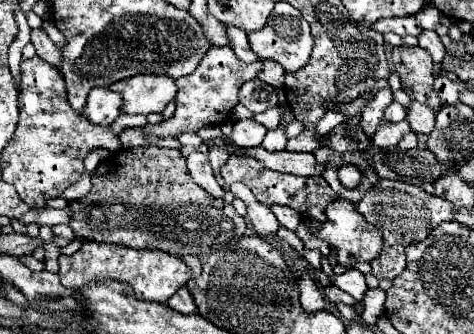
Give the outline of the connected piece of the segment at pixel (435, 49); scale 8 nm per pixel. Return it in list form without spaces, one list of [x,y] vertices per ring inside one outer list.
[[[422,30],[422,34],[418,36],[418,46],[424,48],[426,52],[430,52],[430,56],[436,64],[440,64],[444,60],[446,52],[444,52],[444,46],[434,30]]]

